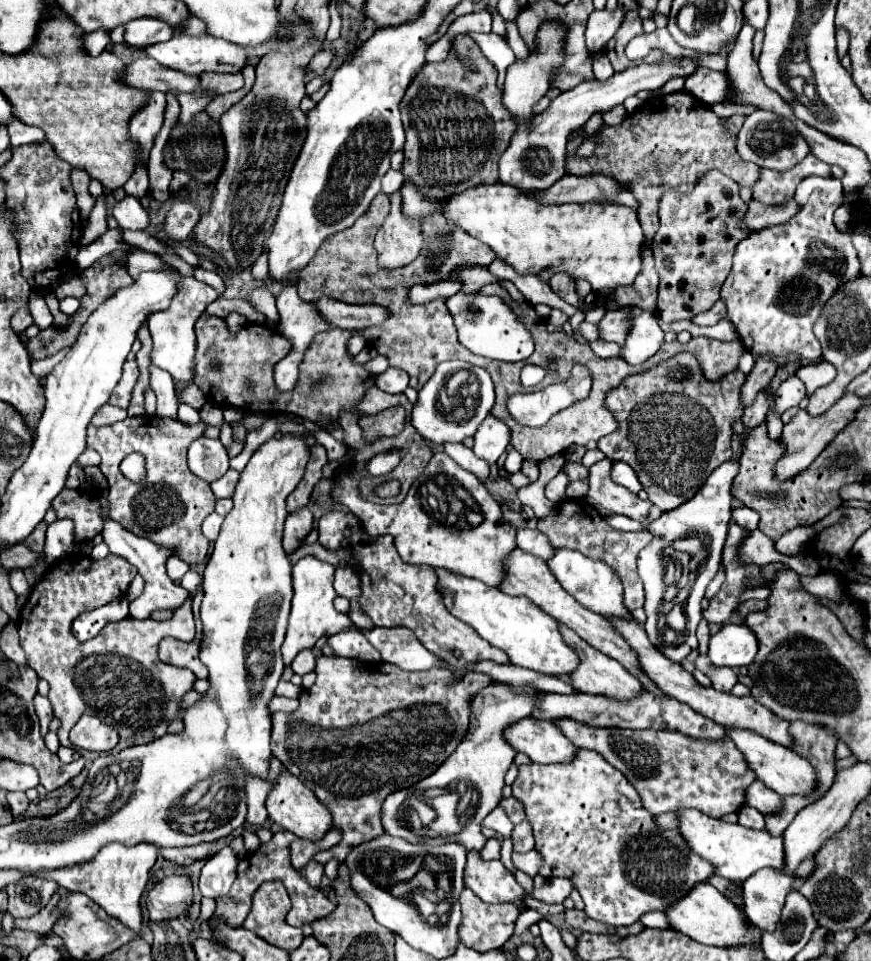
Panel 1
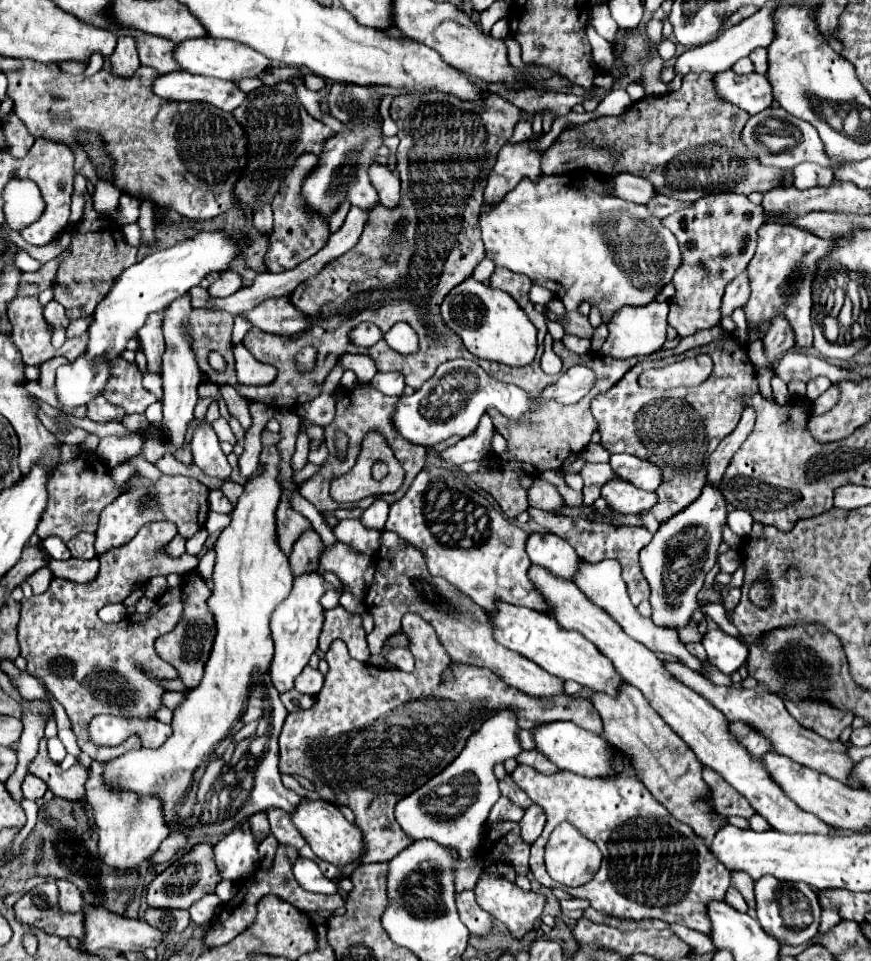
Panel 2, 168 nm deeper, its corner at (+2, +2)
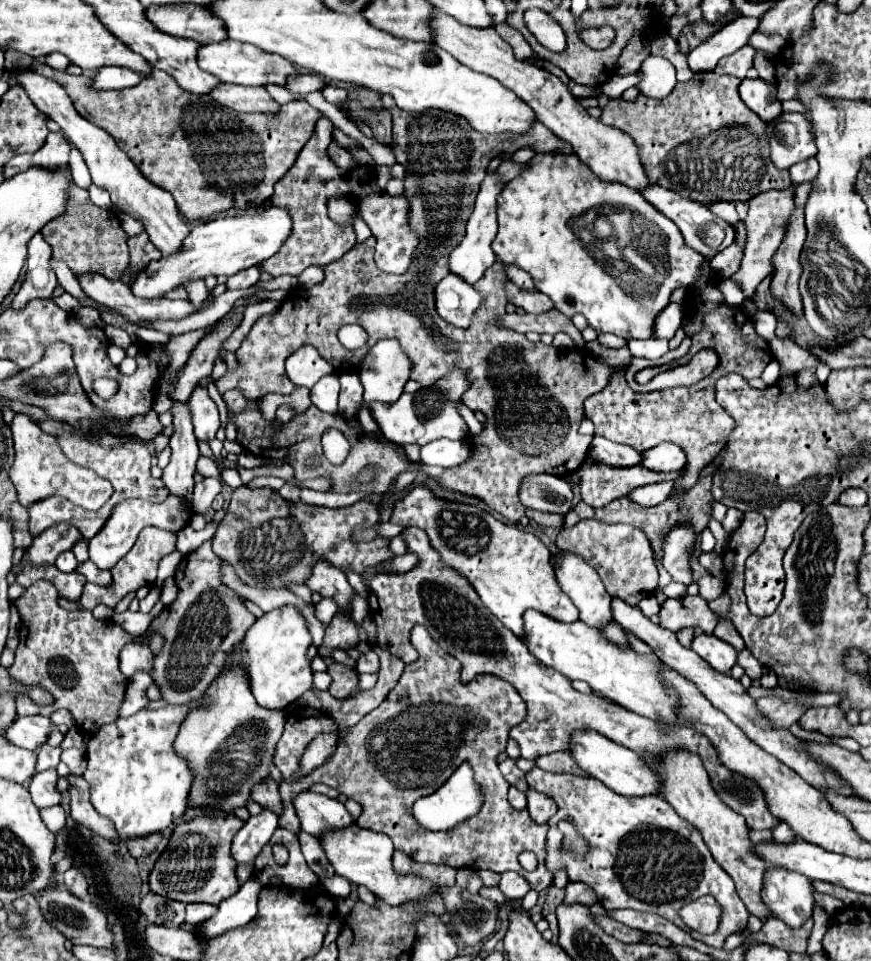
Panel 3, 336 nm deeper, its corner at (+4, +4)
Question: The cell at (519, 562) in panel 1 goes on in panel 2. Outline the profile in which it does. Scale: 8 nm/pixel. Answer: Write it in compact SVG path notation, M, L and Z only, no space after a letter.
M531 565L529 567L529 579L533 579L537 593L545 599L549 609L545 611L549 617L555 617L557 623L565 629L573 629L583 633L593 645L609 657L617 673L631 685L635 685L645 699L653 705L653 709L669 723L669 727L697 753L697 759L705 765L717 771L735 791L739 791L749 805L769 821L773 829L779 829L783 833L829 833L829 825L823 823L819 817L813 813L803 811L795 801L791 801L779 785L771 781L767 771L763 769L759 759L753 759L743 745L739 745L731 735L729 735L729 723L727 719L711 705L707 703L701 695L673 679L673 675L663 667L663 663L657 659L653 651L649 651L645 645L633 641L629 635L623 633L621 625L613 621L607 613L597 609L581 591L575 583L571 581L561 581L561 577L553 577L547 569L541 569L541 565Z

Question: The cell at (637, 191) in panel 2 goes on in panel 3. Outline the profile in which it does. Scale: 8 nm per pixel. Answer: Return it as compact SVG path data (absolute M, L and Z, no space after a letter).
M651 185L649 189L643 191L643 195L645 195L645 199L647 199L653 207L657 207L665 217L669 217L669 219L681 229L681 233L683 233L683 237L685 237L685 243L687 243L691 249L695 249L695 251L699 251L701 255L705 255L707 259L715 257L719 251L725 249L725 247L723 247L723 241L725 241L725 239L727 239L727 245L733 243L733 239L735 239L735 237L733 237L733 235L735 235L733 227L731 227L725 219L713 215L707 205L703 205L703 203L699 203L699 201L693 201L693 199L689 199L689 197L683 197L683 195L675 193L675 191L663 189L663 187L659 187L659 185Z

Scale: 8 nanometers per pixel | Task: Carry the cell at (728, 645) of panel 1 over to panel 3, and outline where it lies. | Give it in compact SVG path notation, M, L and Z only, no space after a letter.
M697 635L691 643L691 649L719 673L729 673L737 661L737 651L715 635Z

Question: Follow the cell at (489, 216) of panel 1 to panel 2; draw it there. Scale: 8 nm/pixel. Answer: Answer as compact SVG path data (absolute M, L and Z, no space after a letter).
M587 171L543 175L539 183L529 179L521 181L501 199L501 203L481 207L479 227L487 257L491 257L499 267L527 275L535 285L547 287L549 281L555 281L549 287L557 291L557 297L563 301L567 311L577 309L585 299L591 305L597 305L603 321L607 321L623 305L651 303L659 289L671 281L673 271L681 263L677 239L645 209L645 205L611 197L605 193L605 185L607 181L603 177Z

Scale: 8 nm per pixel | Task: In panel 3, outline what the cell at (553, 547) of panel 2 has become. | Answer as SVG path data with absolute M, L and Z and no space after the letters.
M559 553L559 567L555 569L561 589L571 597L581 611L581 621L593 629L603 629L613 621L611 595L605 591L597 571L579 555Z

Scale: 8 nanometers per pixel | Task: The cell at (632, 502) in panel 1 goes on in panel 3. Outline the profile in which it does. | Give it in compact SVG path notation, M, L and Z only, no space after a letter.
M663 481L663 483L645 485L645 487L631 491L629 499L643 507L653 507L653 505L659 505L663 499L667 499L671 491L673 491L673 481Z

